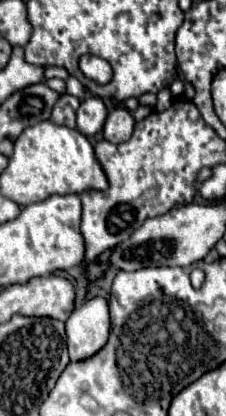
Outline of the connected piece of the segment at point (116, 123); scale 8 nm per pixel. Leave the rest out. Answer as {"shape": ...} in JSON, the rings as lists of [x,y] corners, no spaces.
{"shape":[[[114,108],[108,118],[106,118],[106,124],[104,124],[104,138],[112,144],[120,144],[120,142],[126,142],[130,136],[132,136],[132,130],[134,130],[134,118],[132,114],[126,110],[126,108]]]}

